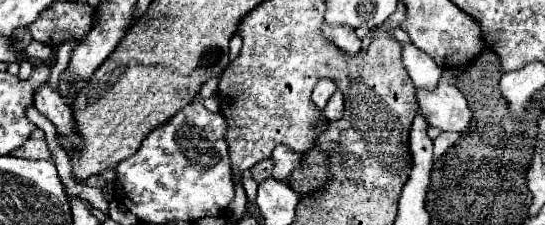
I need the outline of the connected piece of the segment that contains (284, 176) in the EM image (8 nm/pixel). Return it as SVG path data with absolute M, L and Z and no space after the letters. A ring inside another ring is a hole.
M279 145L279 147L273 149L271 159L275 163L271 177L277 179L277 181L281 181L281 183L287 183L291 179L291 173L301 165L303 155L301 153L295 153L287 145Z

